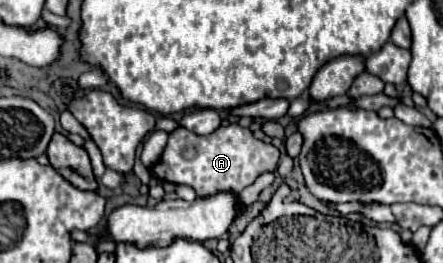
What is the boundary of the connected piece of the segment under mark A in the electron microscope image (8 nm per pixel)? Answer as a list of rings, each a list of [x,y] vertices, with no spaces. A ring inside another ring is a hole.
[[[228,124],[220,126],[208,136],[198,136],[182,126],[178,126],[174,132],[170,132],[170,140],[164,148],[164,154],[160,160],[152,166],[152,172],[172,184],[186,184],[196,190],[198,196],[216,196],[220,192],[234,192],[238,194],[246,186],[254,184],[256,178],[264,172],[274,172],[278,164],[280,150],[274,148],[272,144],[266,144],[262,140],[256,140],[248,128],[242,128],[238,124]],[[184,146],[194,146],[196,148],[196,158],[194,160],[184,160],[182,158],[182,148]]]

